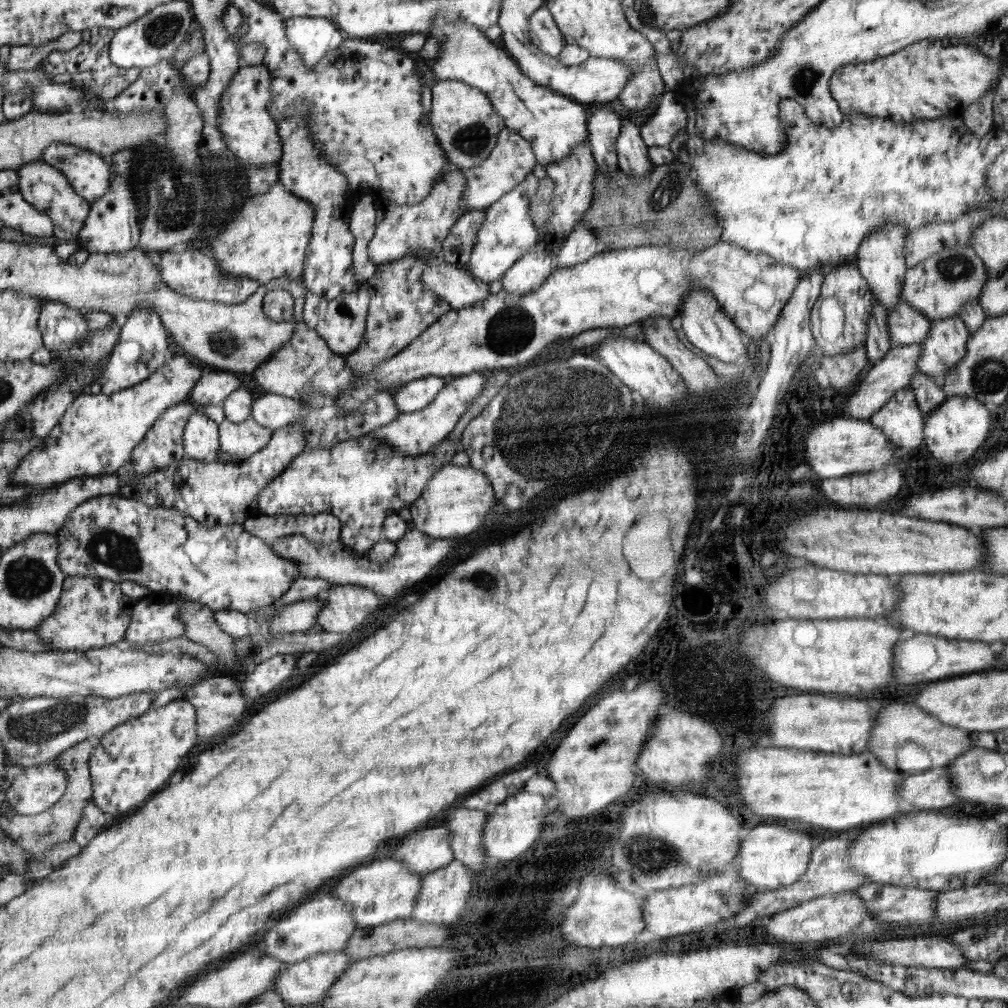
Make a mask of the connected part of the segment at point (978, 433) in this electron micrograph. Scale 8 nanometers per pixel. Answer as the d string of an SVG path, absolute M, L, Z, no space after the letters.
M958 394L947 397L924 418L923 439L926 448L932 452L932 456L936 456L942 462L964 462L972 458L990 432L990 414L986 406L978 404L972 398L960 397Z

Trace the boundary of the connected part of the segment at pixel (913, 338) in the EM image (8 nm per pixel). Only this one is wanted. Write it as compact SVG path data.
M899 303L887 314L887 333L892 347L921 344L932 321L921 316L908 304Z

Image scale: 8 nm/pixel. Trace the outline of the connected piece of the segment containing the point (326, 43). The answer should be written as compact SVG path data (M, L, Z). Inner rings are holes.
M324 17L286 18L286 37L300 51L306 67L314 67L322 56L344 40L334 21Z

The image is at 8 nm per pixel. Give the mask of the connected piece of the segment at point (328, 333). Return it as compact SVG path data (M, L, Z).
M362 285L356 292L344 293L335 300L325 300L307 290L303 307L303 322L327 342L327 346L335 355L347 356L356 351L359 344L363 342L370 303L371 296L366 285Z

